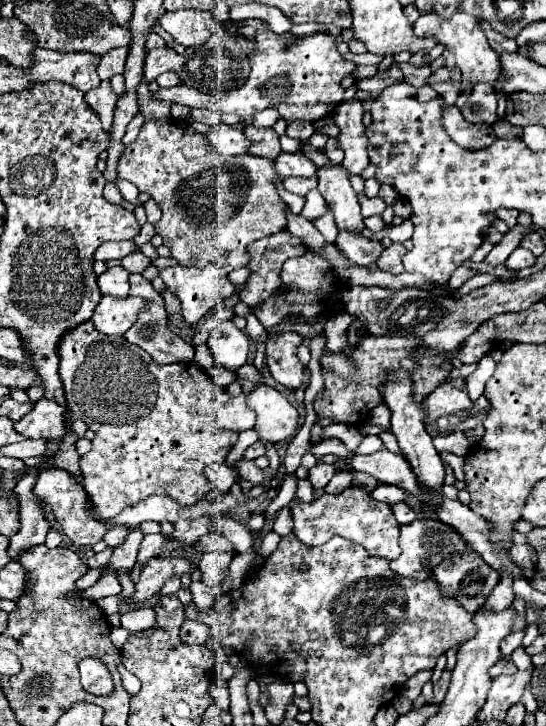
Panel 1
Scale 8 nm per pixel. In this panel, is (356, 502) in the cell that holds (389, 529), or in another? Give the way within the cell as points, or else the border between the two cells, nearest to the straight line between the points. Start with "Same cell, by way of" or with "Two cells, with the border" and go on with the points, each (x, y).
Same cell, by way of (365, 517)

